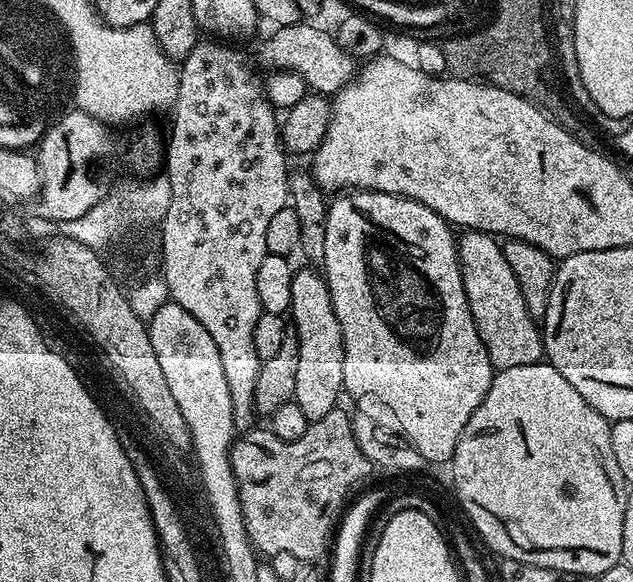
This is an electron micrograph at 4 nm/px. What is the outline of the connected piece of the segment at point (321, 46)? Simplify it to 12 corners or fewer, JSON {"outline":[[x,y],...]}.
{"outline":[[277,27],[260,56],[335,94],[358,64],[331,31]]}

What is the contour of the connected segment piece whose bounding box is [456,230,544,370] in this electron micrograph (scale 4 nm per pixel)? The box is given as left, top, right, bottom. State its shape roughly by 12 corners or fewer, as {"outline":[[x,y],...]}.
{"outline":[[459,237],[460,278],[493,369],[541,363],[542,328],[501,241]]}

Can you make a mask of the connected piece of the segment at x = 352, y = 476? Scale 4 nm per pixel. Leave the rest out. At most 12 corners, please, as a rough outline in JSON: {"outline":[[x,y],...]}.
{"outline":[[337,406],[233,443],[257,553],[319,561],[374,465]]}

